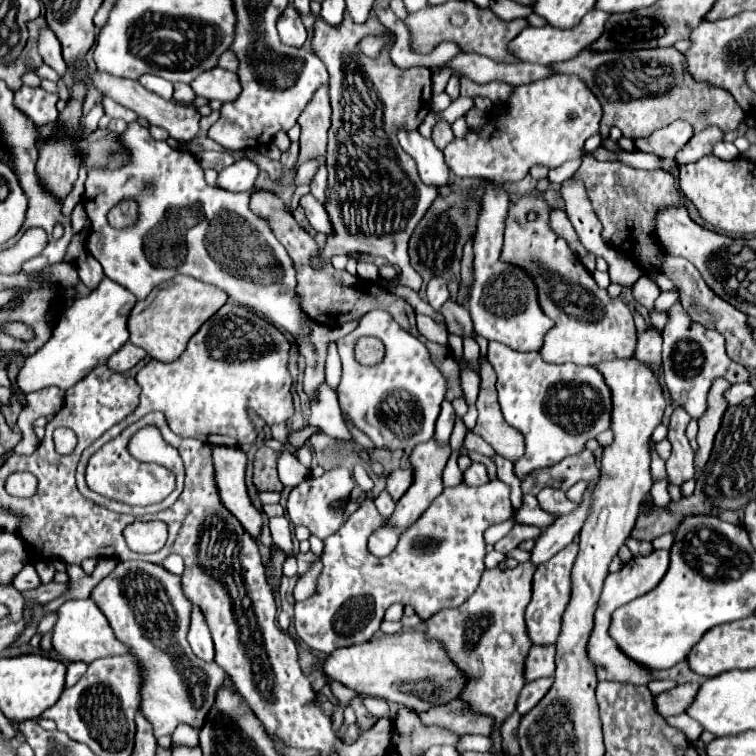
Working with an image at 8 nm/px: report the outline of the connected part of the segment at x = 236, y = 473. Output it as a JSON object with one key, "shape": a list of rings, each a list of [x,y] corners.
{"shape":[[[214,445],[212,459],[216,469],[216,489],[220,493],[222,505],[244,525],[244,529],[258,537],[262,527],[262,515],[256,511],[248,499],[246,483],[244,483],[244,469],[246,469],[246,455],[242,449]]]}

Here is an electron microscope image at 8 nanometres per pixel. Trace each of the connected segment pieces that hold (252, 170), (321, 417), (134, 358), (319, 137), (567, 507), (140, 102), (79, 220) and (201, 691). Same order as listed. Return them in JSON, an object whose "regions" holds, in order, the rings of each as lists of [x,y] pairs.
{"regions":[[[[242,159],[218,173],[218,187],[228,191],[250,191],[256,185],[258,175],[258,165],[250,159]]],[[[326,383],[318,389],[318,403],[312,405],[310,425],[324,429],[326,435],[336,437],[336,439],[344,439],[344,441],[352,439],[348,429],[346,429],[346,425],[342,423],[338,397]]],[[[126,343],[120,351],[116,351],[116,353],[108,359],[106,365],[108,365],[112,371],[116,371],[116,373],[126,373],[126,371],[130,371],[144,355],[146,355],[144,349],[132,345],[132,343]]],[[[326,85],[316,91],[316,97],[312,97],[312,101],[300,113],[298,125],[302,127],[298,163],[304,163],[312,157],[324,157],[326,131],[330,127],[330,99]]],[[[544,487],[536,497],[540,507],[552,515],[566,515],[572,513],[572,509],[576,509],[576,503],[572,503],[562,489]]],[[[96,73],[92,79],[94,79],[94,85],[102,91],[102,95],[112,97],[114,101],[132,109],[140,117],[146,117],[150,121],[150,125],[164,127],[170,133],[172,139],[176,139],[180,143],[188,143],[194,137],[198,137],[198,133],[200,133],[200,129],[198,129],[198,121],[200,121],[198,109],[182,107],[182,105],[176,105],[174,101],[164,101],[162,97],[156,97],[156,93],[148,93],[148,89],[144,89],[138,81],[132,81],[132,79],[120,79],[120,77],[112,77],[112,75],[106,75],[106,73]]],[[[78,203],[74,207],[74,211],[72,211],[72,227],[74,227],[74,231],[82,231],[84,225],[86,225],[86,221],[88,221],[88,215],[84,211],[84,205]]],[[[122,561],[108,577],[104,577],[94,587],[90,597],[110,621],[116,637],[126,643],[132,649],[132,655],[136,655],[144,665],[144,689],[140,709],[144,717],[152,721],[154,735],[170,735],[178,723],[186,723],[192,729],[200,731],[200,725],[204,725],[204,717],[208,717],[208,709],[212,709],[212,703],[216,703],[216,689],[220,689],[226,673],[216,663],[204,663],[190,649],[186,637],[190,629],[192,601],[184,597],[184,591],[180,589],[180,577],[172,575],[156,563]]]]}

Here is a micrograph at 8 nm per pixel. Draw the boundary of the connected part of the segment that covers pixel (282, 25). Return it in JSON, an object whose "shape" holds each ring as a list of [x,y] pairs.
{"shape":[[[286,7],[286,11],[278,17],[278,33],[284,45],[290,47],[302,47],[306,41],[306,29],[302,25],[300,15],[292,9]]]}

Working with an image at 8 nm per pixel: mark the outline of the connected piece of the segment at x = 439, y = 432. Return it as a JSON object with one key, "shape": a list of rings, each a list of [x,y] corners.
{"shape":[[[442,401],[442,411],[440,411],[440,417],[436,421],[436,439],[438,443],[446,443],[450,439],[450,433],[452,433],[452,427],[454,427],[454,419],[456,419],[456,413],[454,413],[454,407],[450,401]]]}

